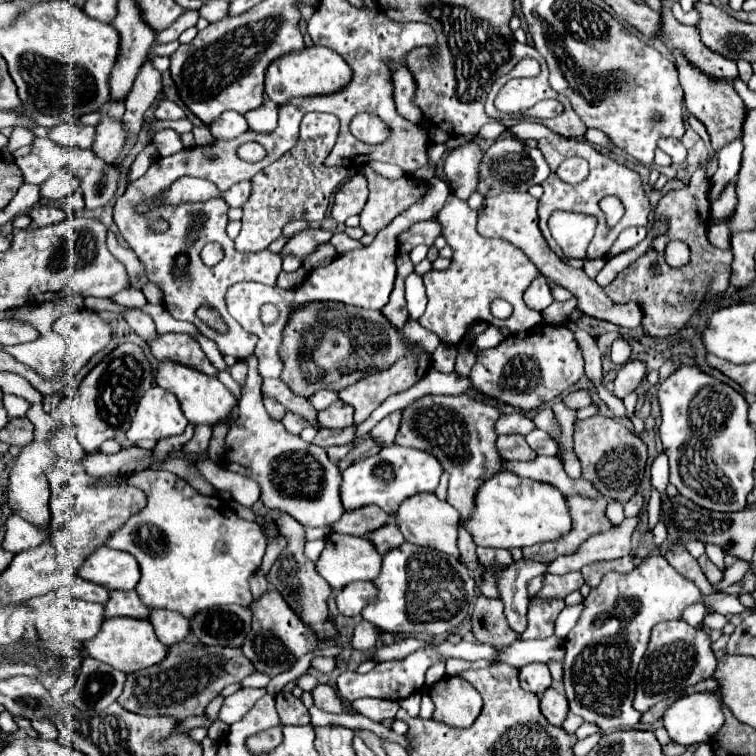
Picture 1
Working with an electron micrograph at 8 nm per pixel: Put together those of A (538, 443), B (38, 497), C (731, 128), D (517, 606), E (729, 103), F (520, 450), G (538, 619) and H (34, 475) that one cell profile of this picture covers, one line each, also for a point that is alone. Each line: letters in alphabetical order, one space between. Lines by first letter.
A
B H
C E
D
F
G

